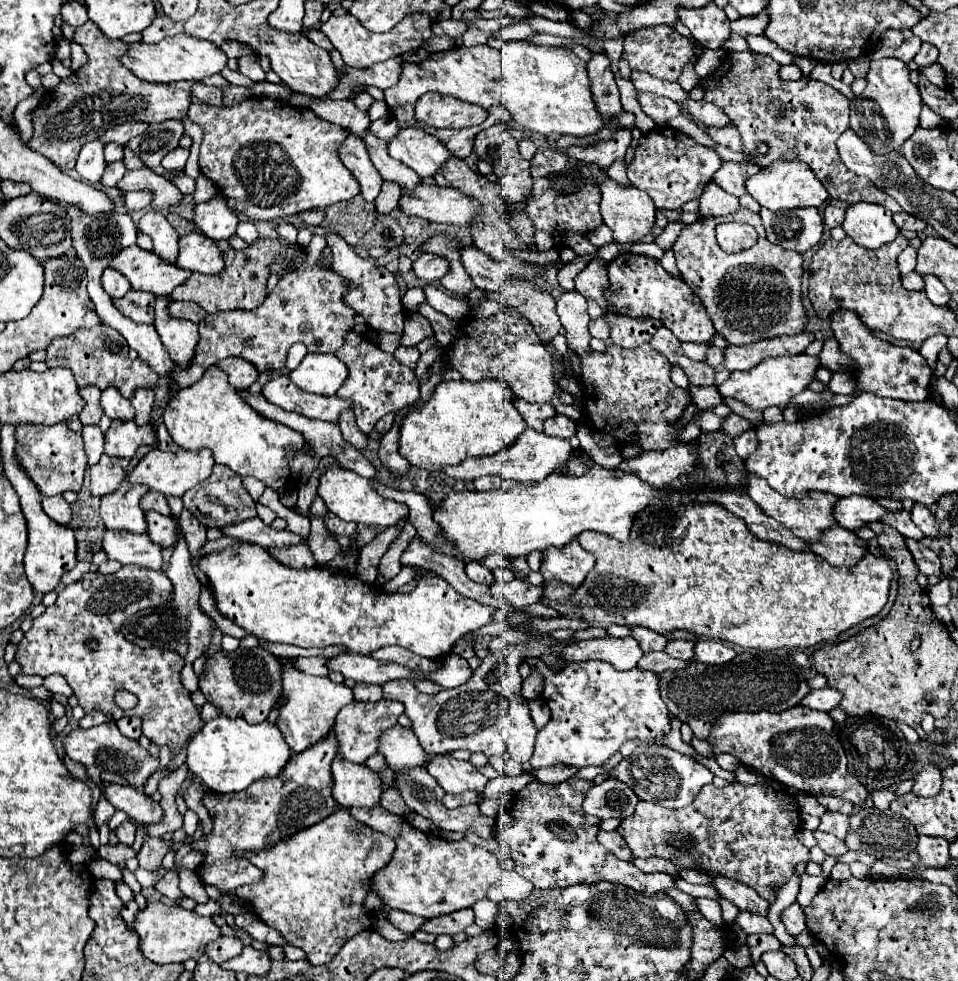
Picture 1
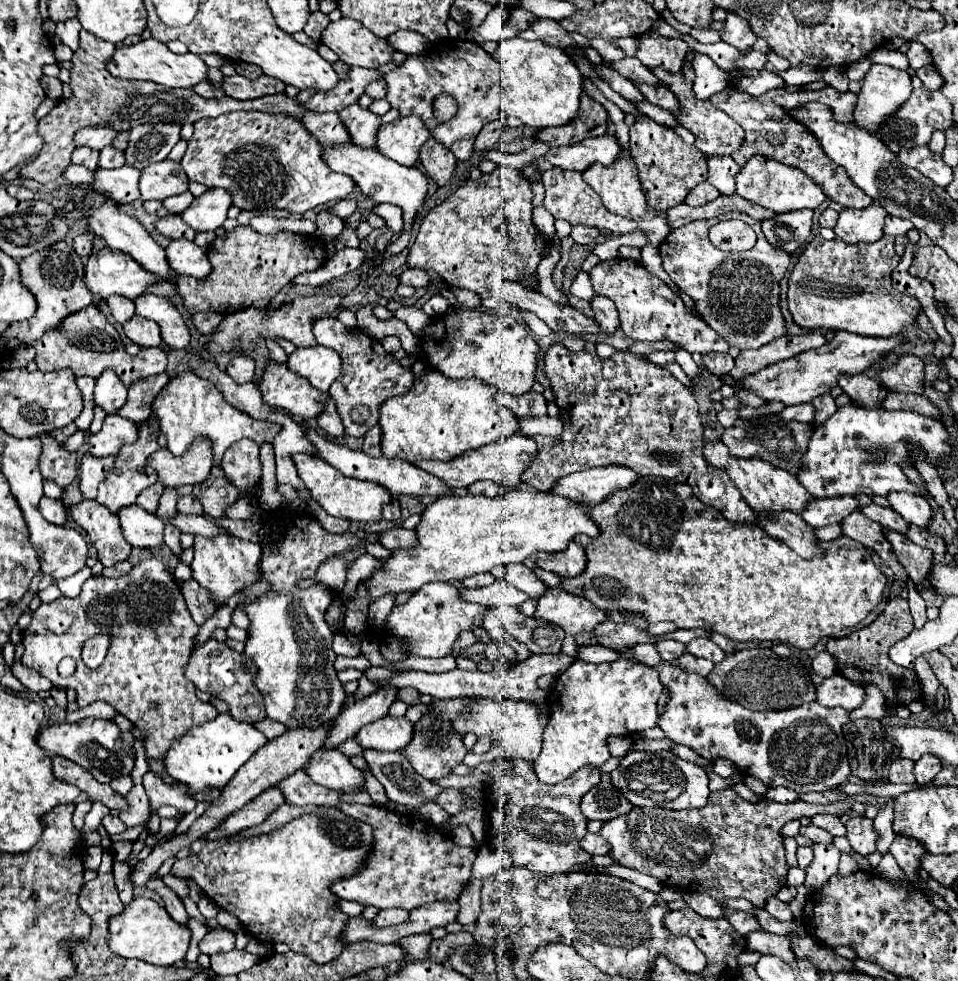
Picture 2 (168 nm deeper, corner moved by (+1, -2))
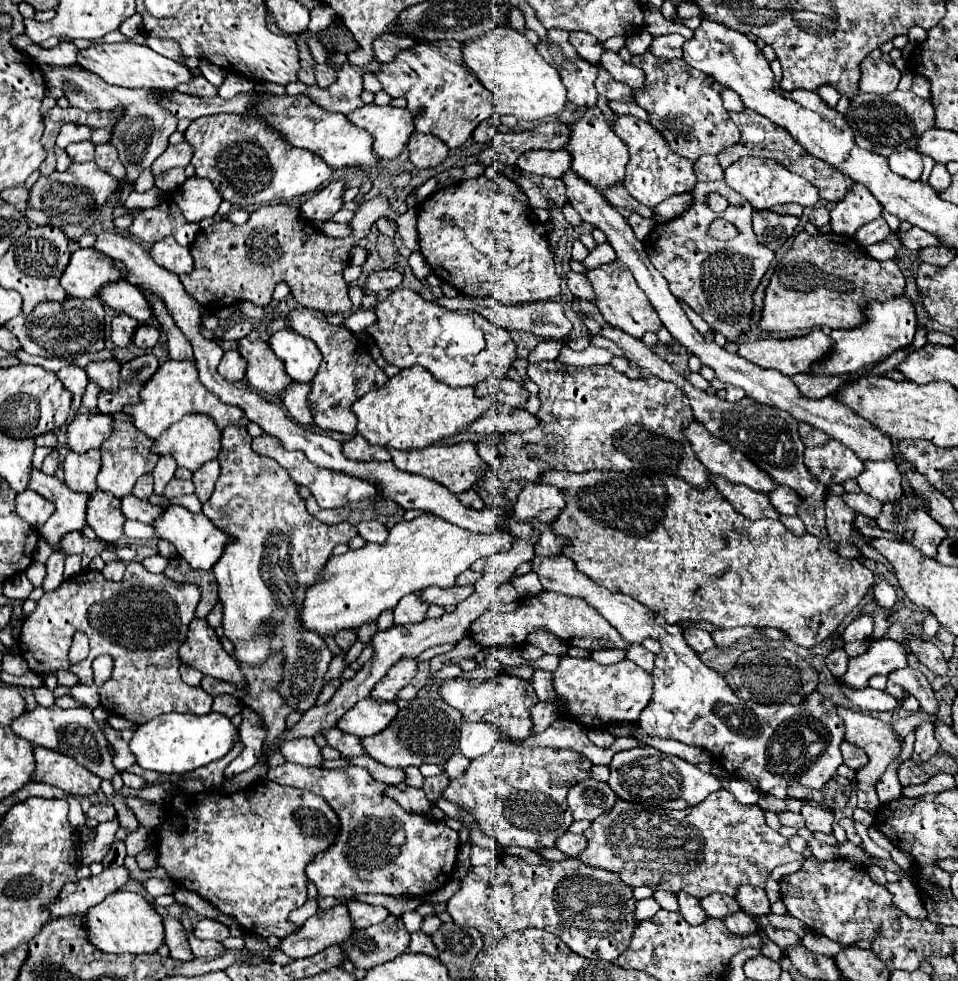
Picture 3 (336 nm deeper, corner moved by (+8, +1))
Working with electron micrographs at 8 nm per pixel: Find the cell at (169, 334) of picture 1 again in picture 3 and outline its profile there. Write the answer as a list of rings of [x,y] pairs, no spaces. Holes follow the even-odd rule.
[[[117,281],[113,285],[107,285],[101,291],[99,299],[111,309],[137,319],[139,325],[145,325],[149,319],[155,317],[151,303],[141,293],[141,289],[137,289],[135,285],[129,285],[127,281]]]

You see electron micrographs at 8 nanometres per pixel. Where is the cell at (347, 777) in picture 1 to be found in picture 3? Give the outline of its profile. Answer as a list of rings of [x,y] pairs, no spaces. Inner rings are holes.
[[[307,737],[299,741],[285,741],[285,745],[281,745],[281,753],[287,761],[305,765],[305,767],[321,767],[323,763],[321,749],[313,739],[307,739]]]

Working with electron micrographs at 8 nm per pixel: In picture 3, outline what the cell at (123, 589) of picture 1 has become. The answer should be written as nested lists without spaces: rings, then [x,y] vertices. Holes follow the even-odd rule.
[[[133,561],[125,569],[125,577],[117,583],[107,581],[99,571],[83,571],[79,579],[67,579],[61,583],[59,589],[45,593],[39,601],[35,611],[25,617],[21,625],[19,649],[21,657],[29,665],[29,669],[37,675],[49,675],[59,671],[71,671],[79,677],[79,685],[93,685],[93,669],[91,663],[95,657],[107,653],[113,657],[113,675],[99,687],[99,699],[105,711],[113,715],[121,715],[131,723],[147,723],[157,715],[179,711],[179,713],[193,713],[193,715],[207,715],[211,711],[213,697],[203,689],[193,689],[181,681],[179,675],[179,647],[187,637],[187,627],[195,617],[195,607],[199,599],[199,589],[195,585],[175,583],[167,575],[149,573],[143,563]],[[75,633],[85,633],[91,645],[87,659],[73,665],[69,661],[69,647],[73,643]]]

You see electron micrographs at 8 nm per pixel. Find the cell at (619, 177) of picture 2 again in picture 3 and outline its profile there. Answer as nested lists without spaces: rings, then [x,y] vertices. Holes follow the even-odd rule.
[[[589,107],[587,113],[583,115],[583,119],[579,119],[571,125],[571,141],[569,141],[569,147],[565,147],[565,149],[569,149],[573,153],[571,169],[581,179],[591,183],[595,189],[607,191],[607,189],[623,183],[625,165],[629,161],[627,145],[613,133],[611,125],[605,121],[599,107]]]

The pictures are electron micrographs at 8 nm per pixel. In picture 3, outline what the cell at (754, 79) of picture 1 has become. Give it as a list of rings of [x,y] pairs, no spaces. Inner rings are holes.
[[[743,109],[743,111],[729,111],[729,117],[733,119],[733,123],[739,127],[741,131],[741,139],[737,145],[729,147],[727,151],[721,151],[719,163],[721,167],[729,167],[731,163],[735,163],[739,157],[765,157],[765,159],[773,159],[777,163],[781,163],[785,169],[789,169],[791,173],[797,173],[801,177],[805,177],[807,181],[811,181],[817,189],[819,189],[819,197],[825,201],[841,201],[845,199],[845,195],[849,193],[849,189],[853,187],[853,181],[849,177],[845,177],[843,173],[839,173],[833,165],[811,157],[809,153],[805,153],[805,149],[793,141],[793,137],[789,133],[785,133],[785,129],[781,129],[779,125],[771,123],[767,117],[761,117],[757,111],[753,109]]]

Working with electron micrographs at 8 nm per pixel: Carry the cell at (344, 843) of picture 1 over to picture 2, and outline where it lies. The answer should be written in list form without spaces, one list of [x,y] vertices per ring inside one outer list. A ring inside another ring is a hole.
[[[322,806],[318,812],[324,812],[324,816],[302,814],[270,834],[250,836],[234,842],[232,836],[208,840],[198,854],[176,860],[170,874],[194,880],[200,890],[218,904],[218,908],[232,912],[256,940],[272,944],[286,942],[294,952],[306,954],[318,964],[326,964],[342,952],[344,944],[340,942],[340,932],[348,922],[348,916],[334,906],[338,898],[332,896],[330,884],[352,876],[352,872],[362,868],[372,848],[372,828],[352,816],[346,816],[338,808]]]

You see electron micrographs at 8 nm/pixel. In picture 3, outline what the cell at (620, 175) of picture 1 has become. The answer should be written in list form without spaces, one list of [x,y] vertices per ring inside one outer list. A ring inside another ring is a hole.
[[[551,29],[547,43],[539,43],[537,49],[549,61],[555,65],[565,79],[565,87],[569,91],[569,97],[573,99],[571,103],[577,107],[595,107],[597,101],[583,101],[583,99],[595,99],[595,77],[597,69],[581,59],[577,51],[569,45],[567,41],[569,33],[561,29]]]

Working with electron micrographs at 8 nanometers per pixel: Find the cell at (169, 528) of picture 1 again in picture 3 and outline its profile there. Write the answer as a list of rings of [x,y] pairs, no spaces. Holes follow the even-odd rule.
[[[95,491],[91,493],[87,521],[101,541],[117,543],[123,537],[123,525],[127,519],[121,511],[121,501],[117,497]]]

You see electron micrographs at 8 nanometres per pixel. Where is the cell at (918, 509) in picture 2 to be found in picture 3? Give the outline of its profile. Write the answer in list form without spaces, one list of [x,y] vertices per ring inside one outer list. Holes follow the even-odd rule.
[[[867,461],[865,473],[857,479],[863,493],[881,503],[899,503],[903,497],[901,473],[895,461]]]

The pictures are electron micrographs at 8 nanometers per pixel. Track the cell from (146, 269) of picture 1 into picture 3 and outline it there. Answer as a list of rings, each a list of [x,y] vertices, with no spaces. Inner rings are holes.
[[[77,249],[61,275],[61,285],[69,297],[91,299],[99,297],[105,285],[123,279],[123,271],[115,265],[111,257],[99,253],[97,249]]]

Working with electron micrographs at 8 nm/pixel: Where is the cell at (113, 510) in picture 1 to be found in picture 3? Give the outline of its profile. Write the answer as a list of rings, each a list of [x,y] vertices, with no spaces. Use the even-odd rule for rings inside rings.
[[[115,421],[115,431],[101,445],[101,471],[97,475],[97,489],[105,491],[105,493],[113,493],[119,499],[129,495],[135,481],[141,475],[151,473],[155,469],[155,465],[157,465],[159,457],[151,455],[151,445],[153,445],[153,441],[145,433],[135,429],[131,423]]]

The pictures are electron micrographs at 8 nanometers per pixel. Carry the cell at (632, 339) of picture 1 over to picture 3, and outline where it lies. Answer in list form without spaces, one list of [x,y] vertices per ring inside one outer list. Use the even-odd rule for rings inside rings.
[[[569,271],[567,273],[567,287],[573,295],[577,295],[579,299],[585,299],[589,303],[595,301],[595,293],[593,293],[593,287],[589,283],[589,279],[583,275],[583,273],[573,273]]]

